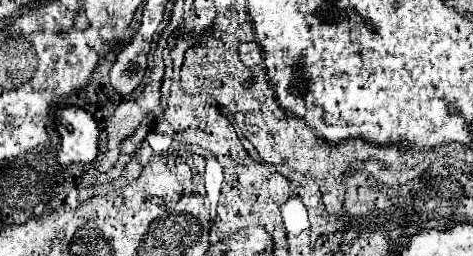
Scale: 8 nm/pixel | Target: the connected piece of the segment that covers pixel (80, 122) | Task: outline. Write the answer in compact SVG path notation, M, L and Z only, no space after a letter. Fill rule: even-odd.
M58 106L56 130L60 134L60 146L56 160L60 166L94 162L98 154L98 124L92 114L78 106Z

